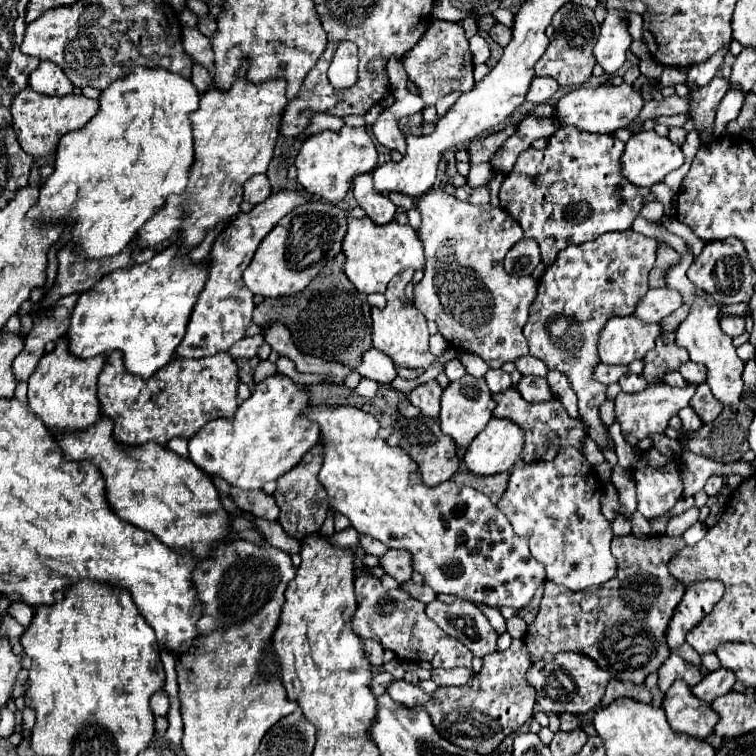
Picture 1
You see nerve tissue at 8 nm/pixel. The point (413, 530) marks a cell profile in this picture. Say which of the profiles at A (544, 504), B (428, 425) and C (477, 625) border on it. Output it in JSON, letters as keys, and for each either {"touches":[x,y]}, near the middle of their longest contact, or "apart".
{"A":{"touches":[526,540]},"B":{"touches":[416,465]},"C":{"touches":[466,599]}}

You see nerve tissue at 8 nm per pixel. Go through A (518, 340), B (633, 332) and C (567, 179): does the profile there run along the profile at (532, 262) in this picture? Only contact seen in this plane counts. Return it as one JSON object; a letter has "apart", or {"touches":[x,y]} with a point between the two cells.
{"A":{"touches":[504,264]},"B":"apart","C":{"touches":[537,244]}}

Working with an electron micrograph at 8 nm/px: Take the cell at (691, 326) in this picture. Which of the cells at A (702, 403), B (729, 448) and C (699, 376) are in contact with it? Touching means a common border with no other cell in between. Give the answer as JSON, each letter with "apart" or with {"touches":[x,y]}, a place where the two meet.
{"A":{"touches":[713,394]},"B":{"touches":[732,410]},"C":{"touches":[701,364]}}

